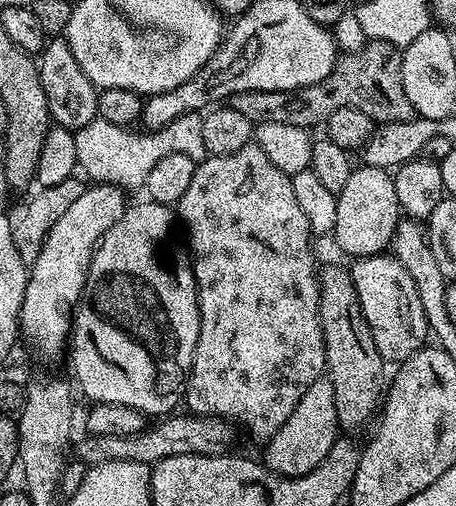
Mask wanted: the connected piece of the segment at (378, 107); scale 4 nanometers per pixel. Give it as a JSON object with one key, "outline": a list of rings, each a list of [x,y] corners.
{"outline":[[[373,41],[364,44],[363,49],[355,53],[339,56],[334,70],[323,81],[315,85],[309,85],[303,89],[296,89],[289,93],[284,91],[240,91],[233,93],[228,99],[228,108],[232,111],[240,111],[244,119],[248,119],[255,126],[260,123],[292,123],[292,127],[304,127],[310,129],[314,125],[321,126],[340,107],[356,107],[356,111],[364,111],[375,123],[387,121],[412,121],[416,114],[408,96],[404,93],[404,82],[401,78],[402,54],[397,48],[388,42]]]}

